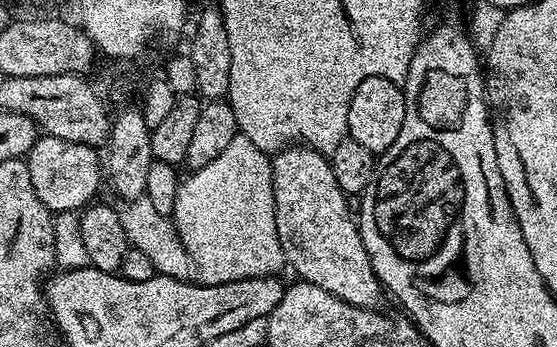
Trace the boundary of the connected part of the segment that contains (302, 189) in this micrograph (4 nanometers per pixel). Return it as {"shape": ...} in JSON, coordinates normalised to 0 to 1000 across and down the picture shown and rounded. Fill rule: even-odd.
{"shape":[[[512,424],[487,455],[487,467],[496,588],[492,631],[499,654],[499,700],[506,700],[515,772],[524,772],[537,807],[564,816],[564,827],[578,827],[578,839],[636,885],[680,893],[688,882],[682,876],[689,867],[693,836],[675,801],[671,769],[664,758],[664,735],[657,735],[657,700],[650,700],[634,594],[632,602],[625,594],[627,559],[618,556],[614,539],[607,539],[607,516],[600,516],[594,461],[569,429]]]}

